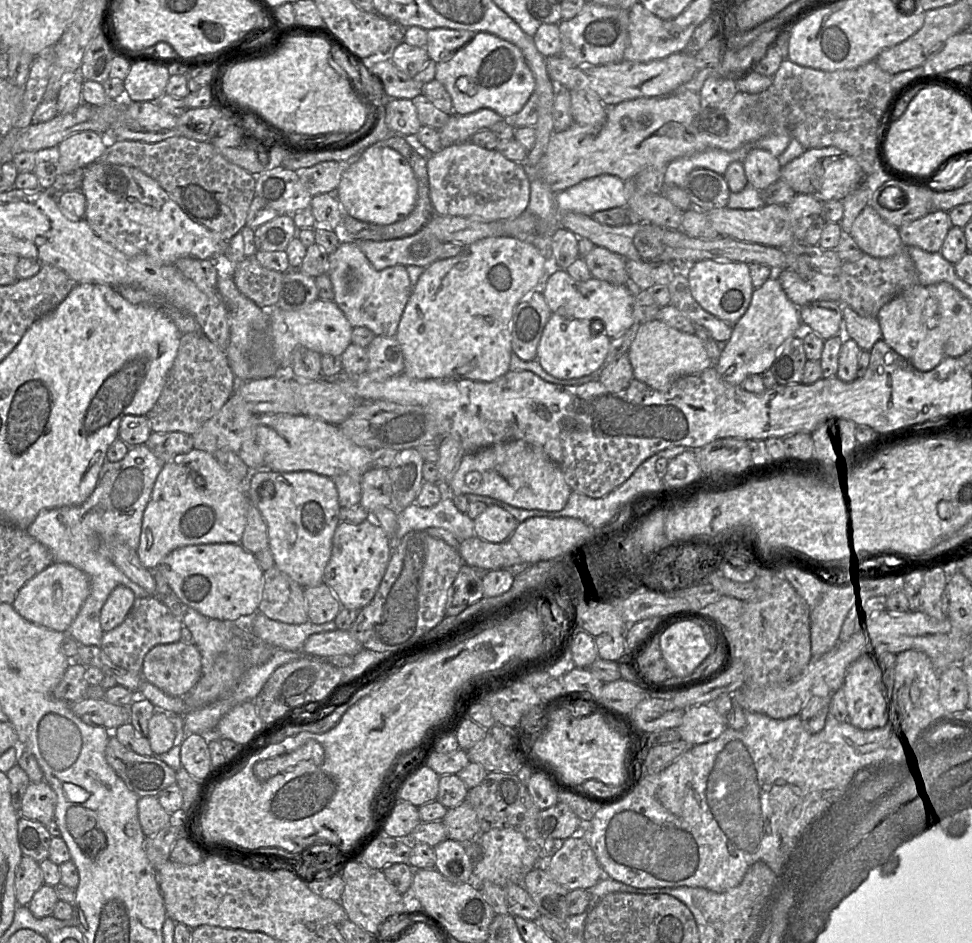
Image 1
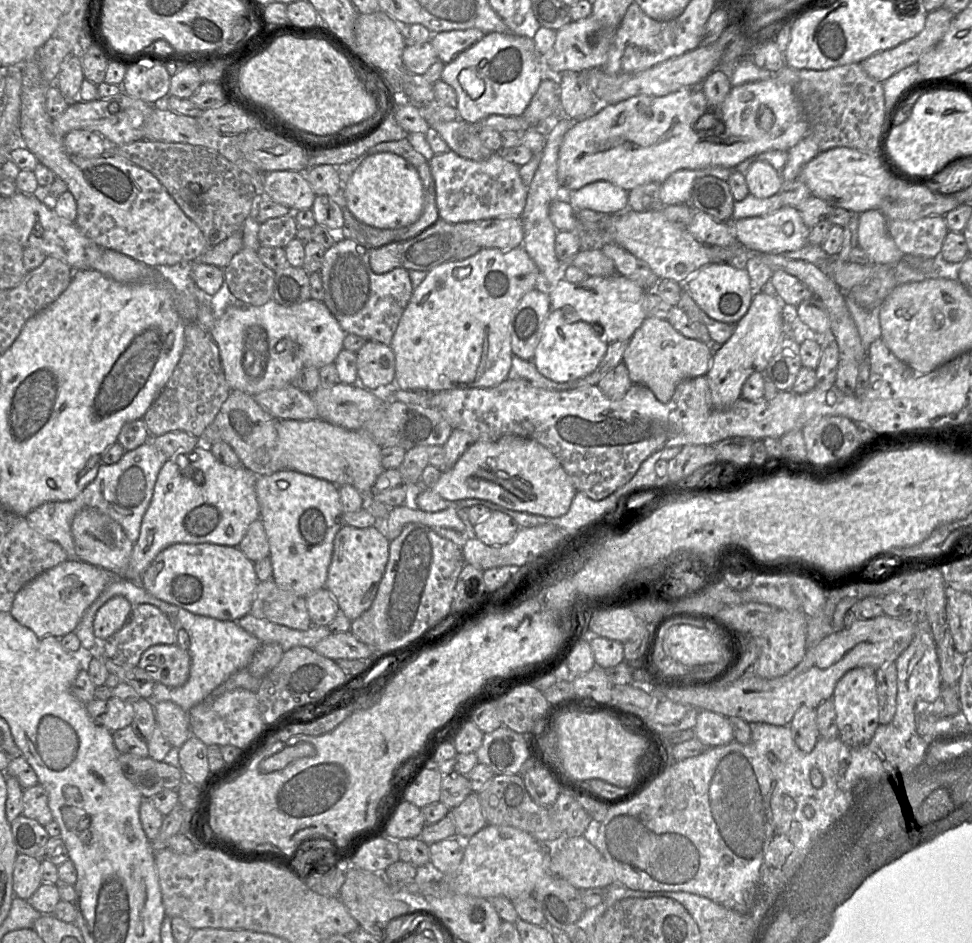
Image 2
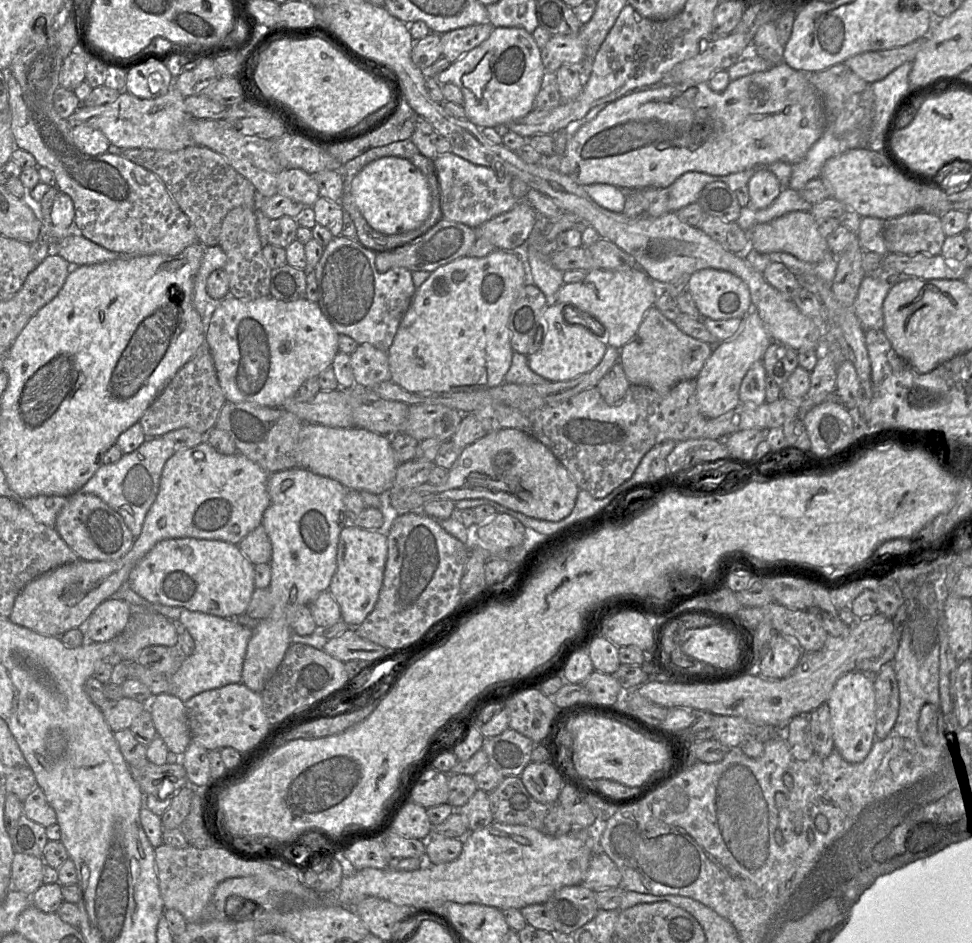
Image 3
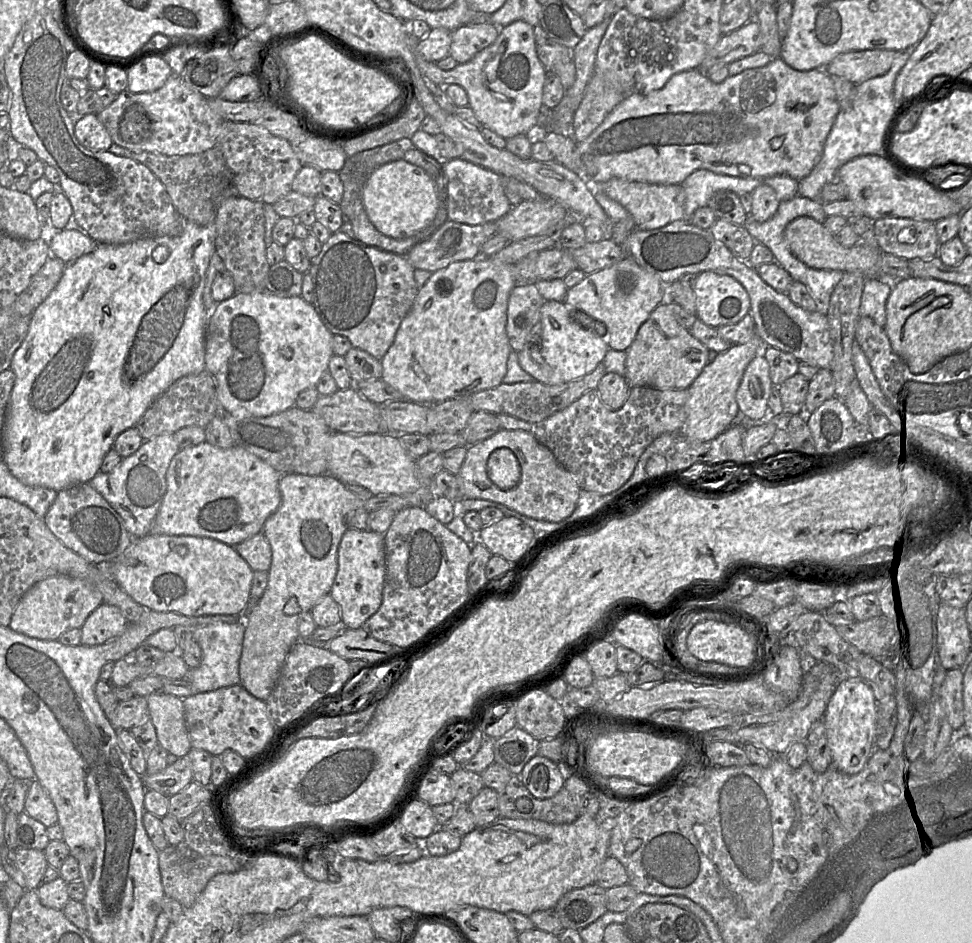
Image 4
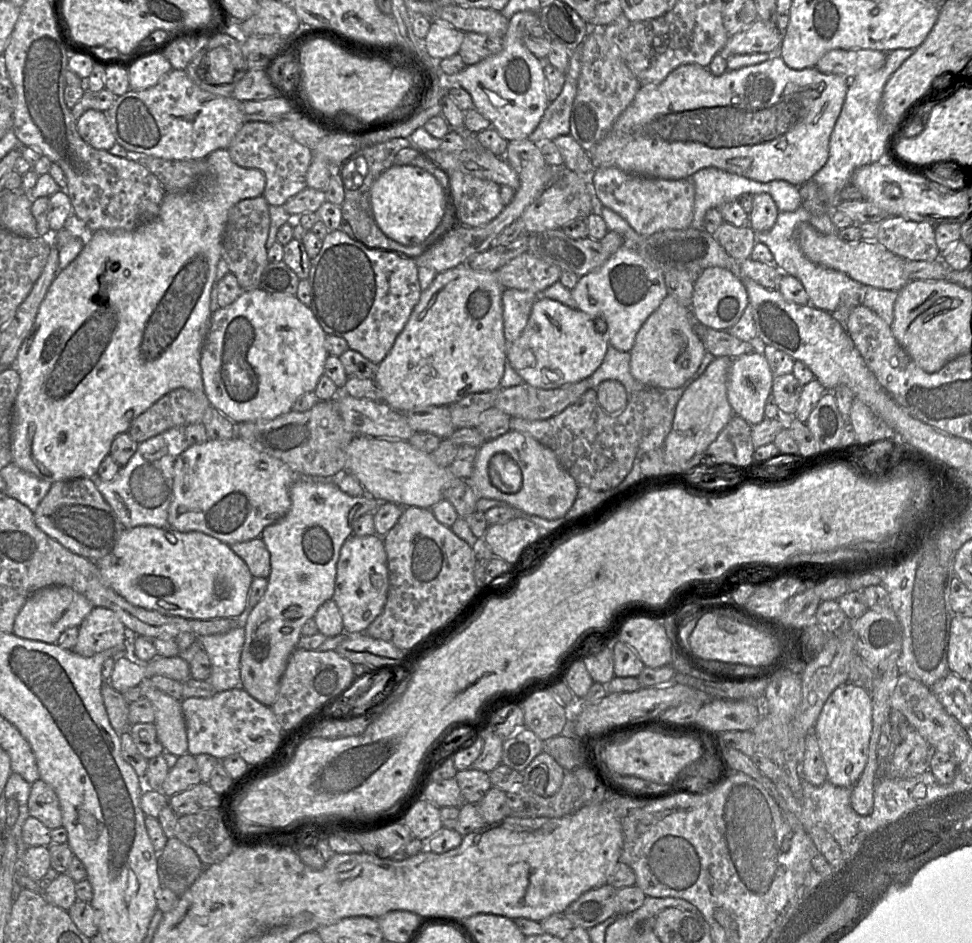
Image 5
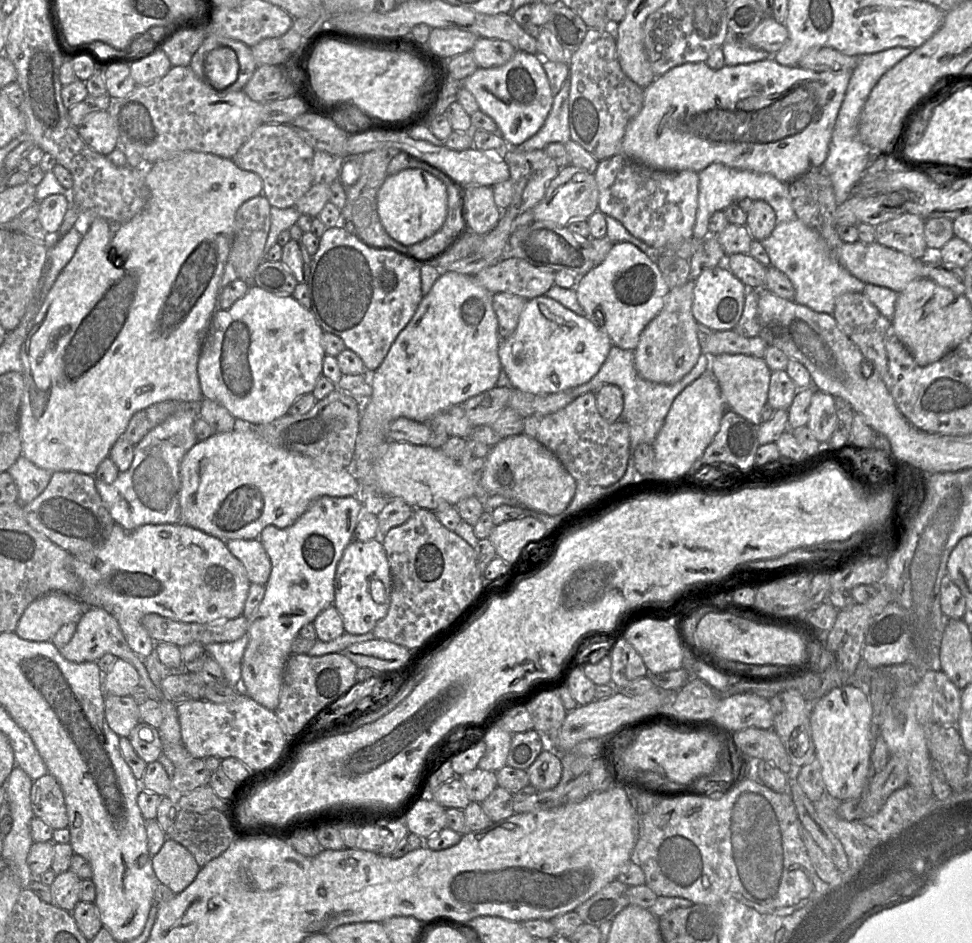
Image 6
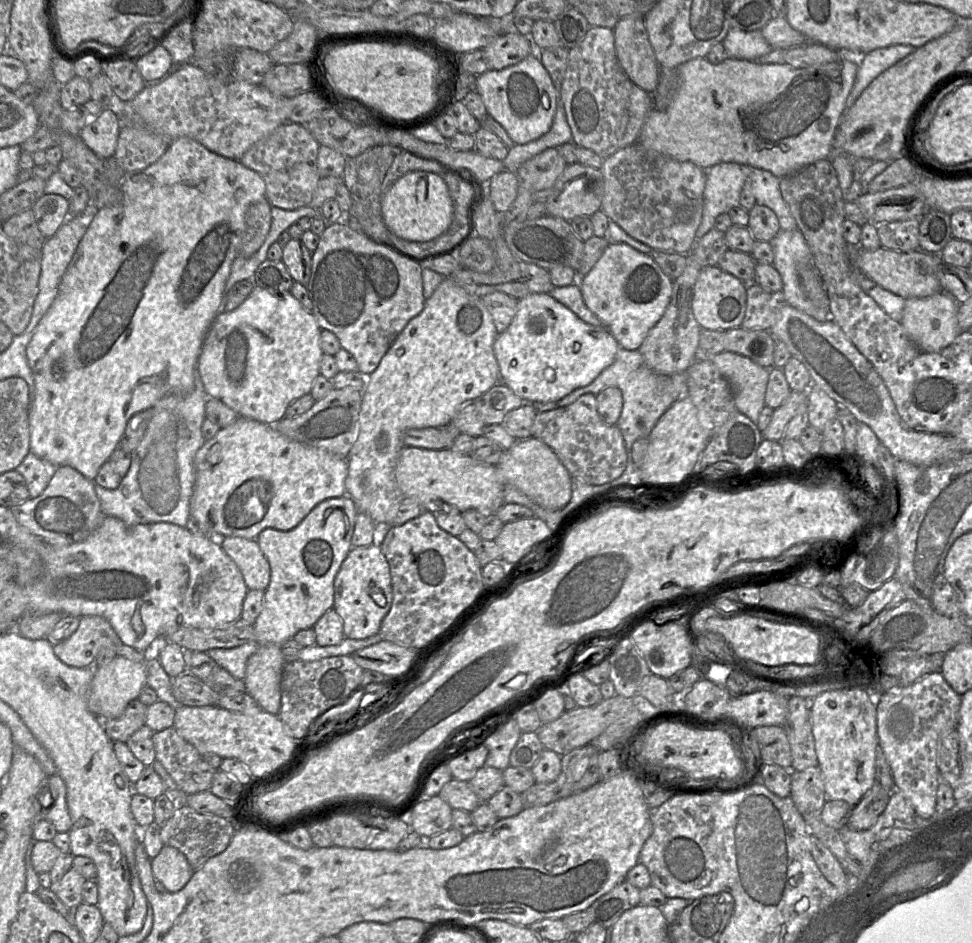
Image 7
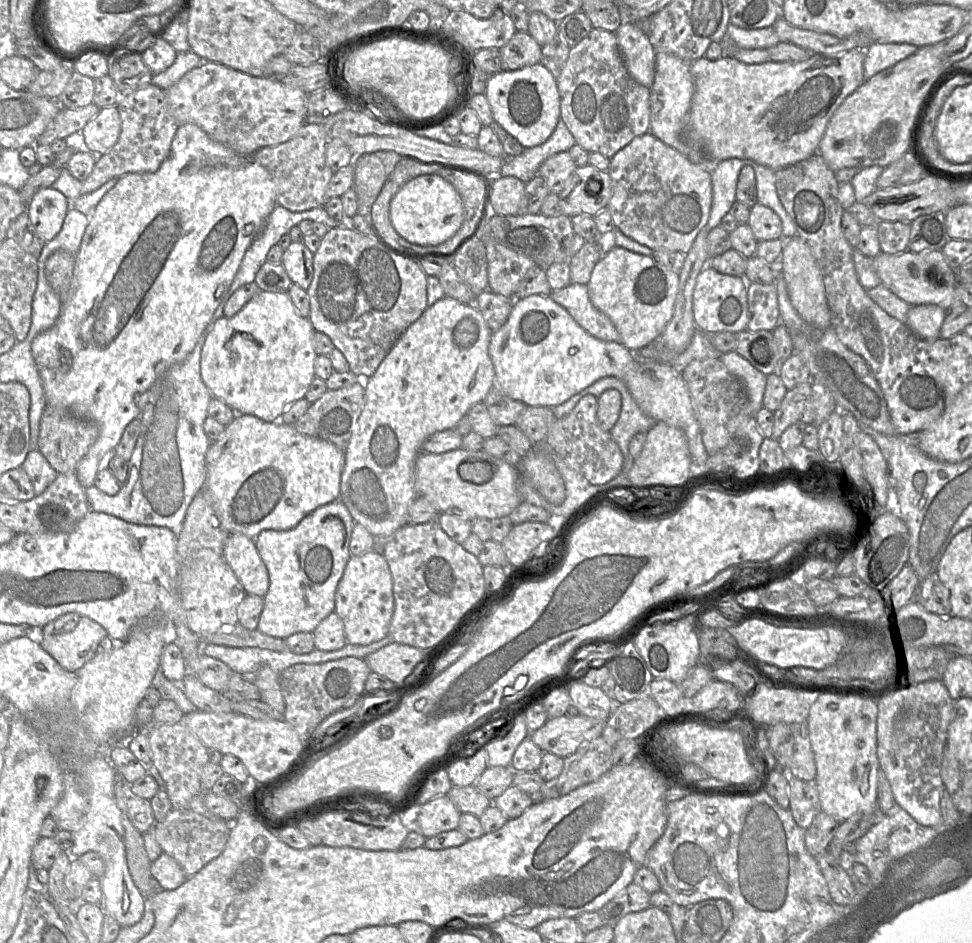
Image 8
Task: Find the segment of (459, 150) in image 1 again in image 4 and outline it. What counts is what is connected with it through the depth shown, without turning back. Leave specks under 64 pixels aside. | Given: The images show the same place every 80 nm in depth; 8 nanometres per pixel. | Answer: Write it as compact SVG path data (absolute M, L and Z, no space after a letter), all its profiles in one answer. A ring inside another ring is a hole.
M460 158L441 163L446 177L448 220L468 225L494 222L512 208L502 185L502 177L495 172Z

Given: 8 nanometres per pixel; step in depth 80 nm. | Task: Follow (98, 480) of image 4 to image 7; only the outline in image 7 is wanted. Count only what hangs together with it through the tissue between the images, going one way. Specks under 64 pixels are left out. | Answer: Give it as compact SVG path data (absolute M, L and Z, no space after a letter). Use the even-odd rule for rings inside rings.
M196 370L195 386L184 396L169 394L152 406L152 416L145 434L131 453L128 472L116 489L106 489L95 483L95 492L103 513L115 516L127 524L169 522L190 526L190 499L196 479L194 458L205 443L202 424L206 418L208 395Z

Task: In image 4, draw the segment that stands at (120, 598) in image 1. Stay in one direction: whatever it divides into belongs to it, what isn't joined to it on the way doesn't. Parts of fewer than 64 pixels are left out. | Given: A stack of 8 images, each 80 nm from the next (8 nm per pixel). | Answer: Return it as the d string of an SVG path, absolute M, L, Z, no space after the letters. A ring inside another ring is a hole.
M102 603L81 626L81 644L95 646L119 636L127 627L128 621L120 608Z

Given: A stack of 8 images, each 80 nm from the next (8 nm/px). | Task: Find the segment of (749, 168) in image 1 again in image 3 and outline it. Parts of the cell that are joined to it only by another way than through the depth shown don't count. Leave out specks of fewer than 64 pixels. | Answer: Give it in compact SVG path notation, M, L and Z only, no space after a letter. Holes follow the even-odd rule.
M759 167L747 183L750 204L755 209L768 207L784 188L766 167Z

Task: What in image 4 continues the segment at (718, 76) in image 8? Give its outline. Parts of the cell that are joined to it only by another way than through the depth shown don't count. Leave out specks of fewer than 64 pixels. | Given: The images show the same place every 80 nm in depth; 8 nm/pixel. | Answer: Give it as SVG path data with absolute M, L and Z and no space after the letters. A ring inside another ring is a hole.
M772 57L765 66L746 69L741 73L728 76L721 83L712 82L706 73L691 69L673 75L660 89L653 90L647 94L633 94L626 97L618 104L604 119L604 121L591 133L591 135L578 144L580 154L580 174L577 174L595 195L598 185L596 182L607 182L612 178L626 181L644 182L658 185L681 184L692 172L699 169L707 169L717 174L725 174L741 178L765 178L774 175L788 175L796 180L807 176L820 160L826 138L834 124L836 116L840 111L831 75L824 69L811 69L809 71L798 71L788 66L782 58Z

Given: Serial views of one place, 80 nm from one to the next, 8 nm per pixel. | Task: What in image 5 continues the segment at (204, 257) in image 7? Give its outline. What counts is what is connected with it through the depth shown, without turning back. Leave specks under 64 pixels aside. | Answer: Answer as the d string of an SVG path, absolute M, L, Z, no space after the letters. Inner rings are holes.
M218 149L206 158L207 176L186 192L165 192L158 215L132 231L94 231L78 256L55 277L42 300L28 336L18 350L12 366L20 375L20 385L13 407L11 424L12 462L22 470L41 479L55 481L97 477L100 463L109 454L114 438L128 431L131 423L161 397L177 388L203 391L201 353L210 327L211 291L216 279L219 260L222 258L222 235L230 209L248 198L261 196L265 189L265 176L254 168L235 164L227 149Z

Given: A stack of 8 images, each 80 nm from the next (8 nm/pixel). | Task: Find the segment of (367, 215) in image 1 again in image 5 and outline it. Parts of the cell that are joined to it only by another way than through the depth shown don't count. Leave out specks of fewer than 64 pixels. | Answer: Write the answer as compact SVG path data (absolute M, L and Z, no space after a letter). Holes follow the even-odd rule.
M392 165L373 183L370 203L374 220L387 237L401 245L413 246L425 241L442 220L446 195L438 181L424 169Z

